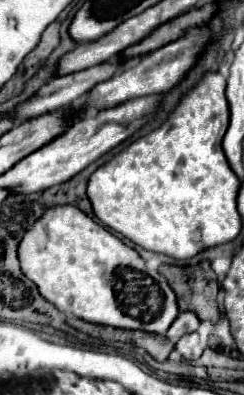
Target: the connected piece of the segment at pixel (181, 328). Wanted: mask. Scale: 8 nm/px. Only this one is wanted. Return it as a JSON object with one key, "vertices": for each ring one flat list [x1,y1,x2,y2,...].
{"vertices":[[179,312,179,316,175,318,175,322,171,324,171,328,167,330,167,338,175,344,181,336,195,332,199,326,199,318,195,312]]}

